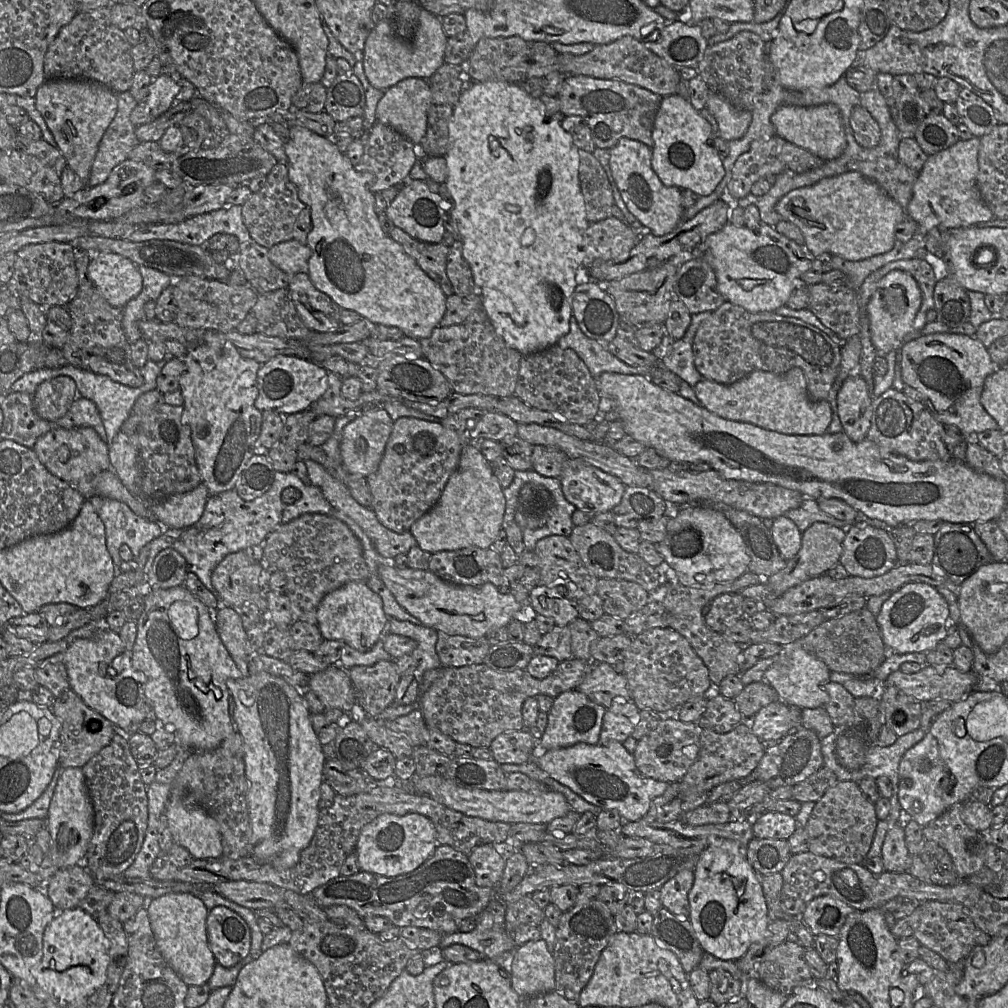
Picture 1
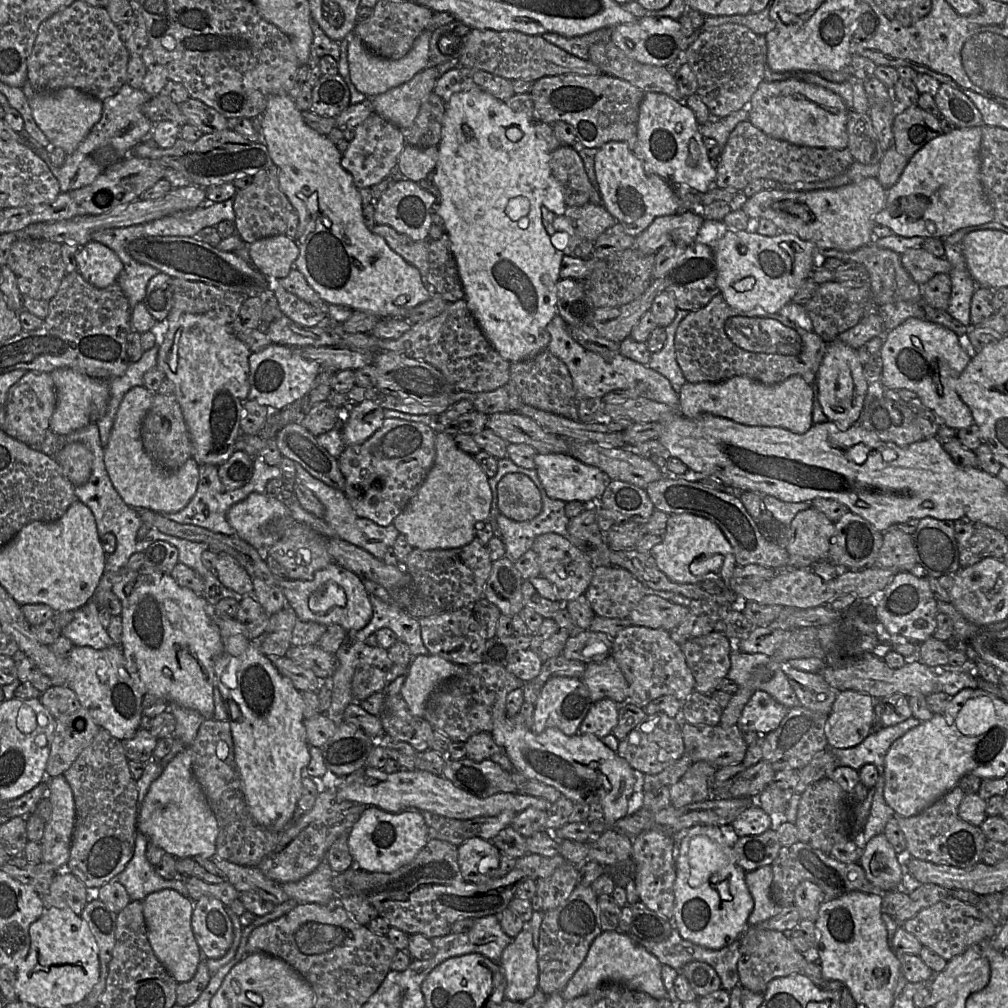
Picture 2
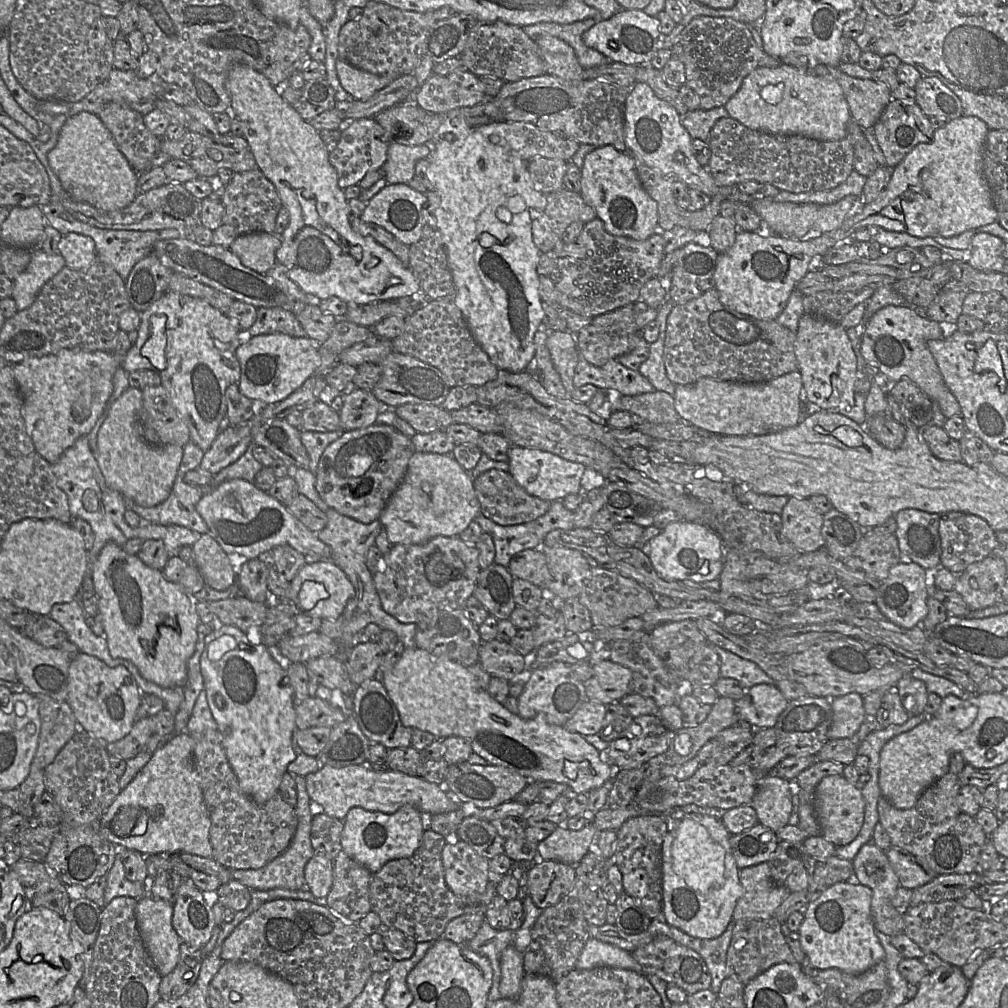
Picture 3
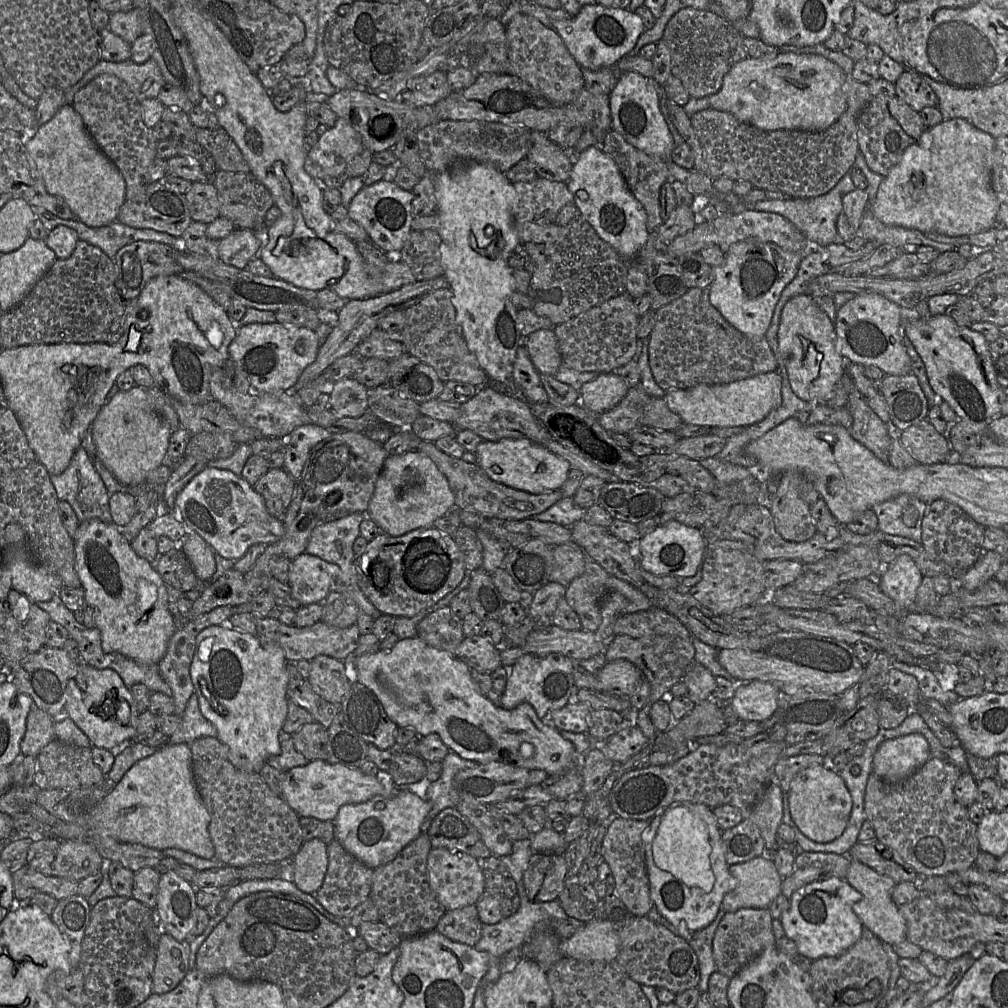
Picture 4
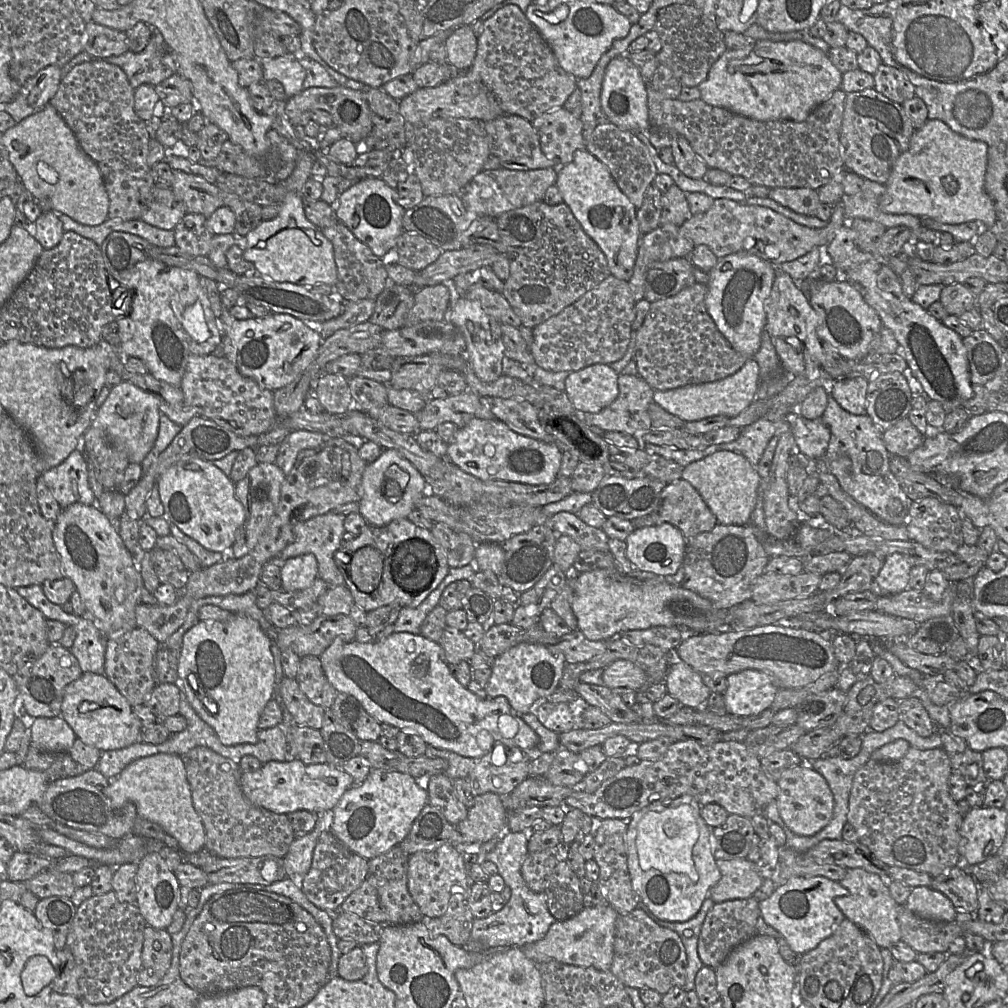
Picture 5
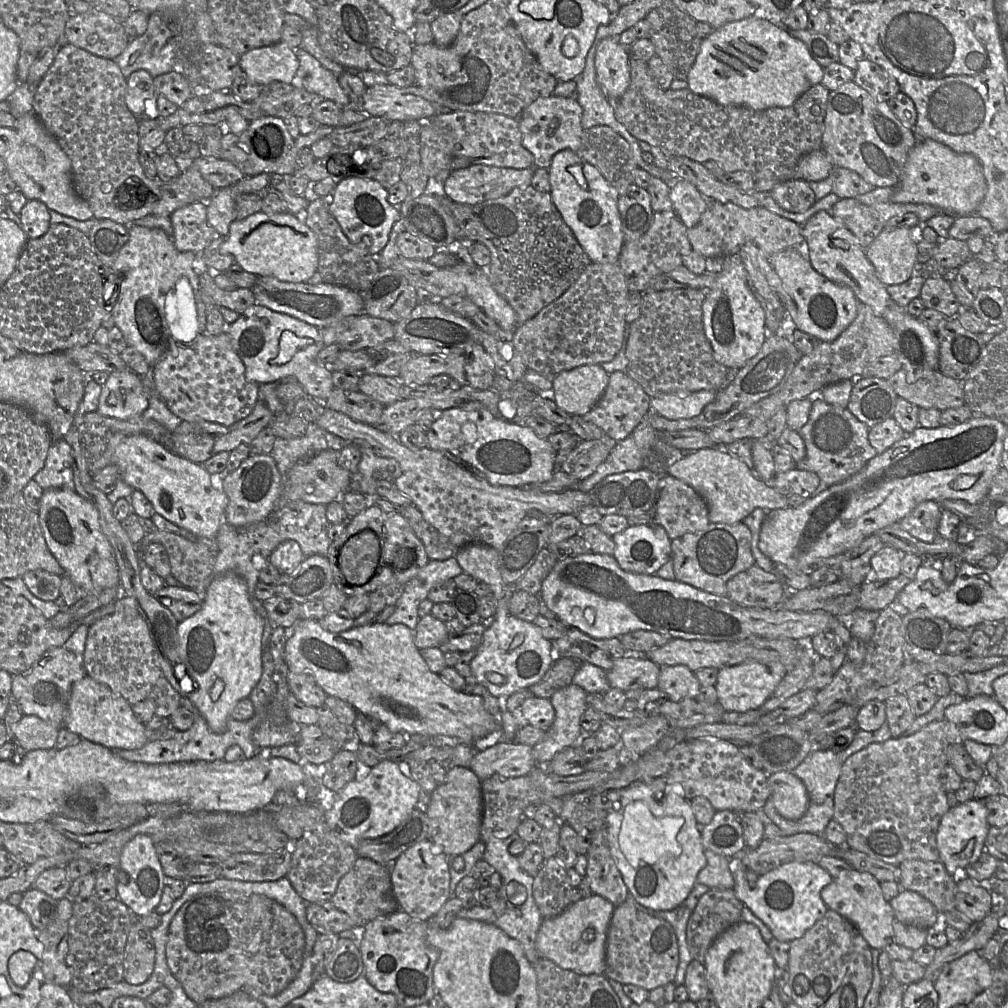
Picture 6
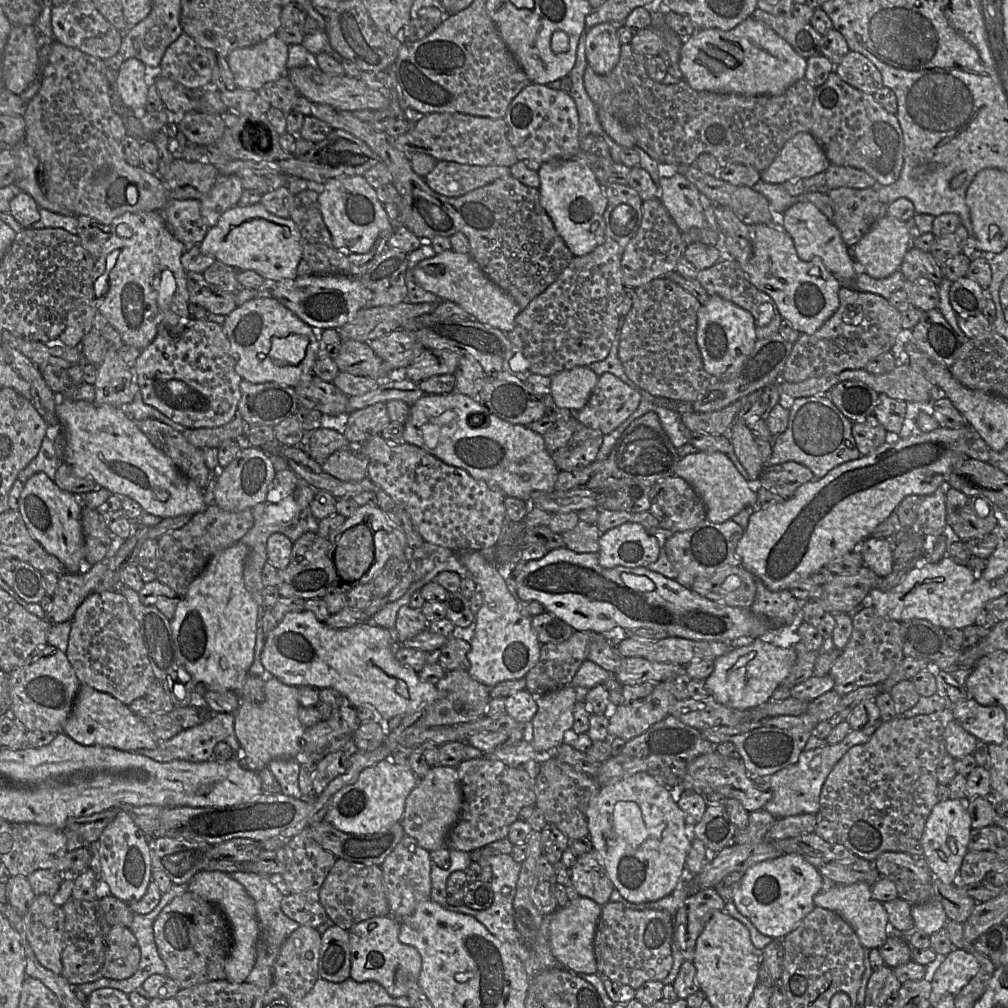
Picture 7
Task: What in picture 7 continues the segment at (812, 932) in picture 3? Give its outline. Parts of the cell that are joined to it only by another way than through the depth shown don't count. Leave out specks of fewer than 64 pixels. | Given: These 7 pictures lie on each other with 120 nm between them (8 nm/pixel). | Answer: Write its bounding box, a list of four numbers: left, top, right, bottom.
[728,853,836,939]

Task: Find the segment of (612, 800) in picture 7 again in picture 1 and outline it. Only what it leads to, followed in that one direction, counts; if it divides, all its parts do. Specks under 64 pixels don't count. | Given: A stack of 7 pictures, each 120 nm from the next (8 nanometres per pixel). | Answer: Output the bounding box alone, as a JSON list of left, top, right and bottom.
[688,840,770,961]

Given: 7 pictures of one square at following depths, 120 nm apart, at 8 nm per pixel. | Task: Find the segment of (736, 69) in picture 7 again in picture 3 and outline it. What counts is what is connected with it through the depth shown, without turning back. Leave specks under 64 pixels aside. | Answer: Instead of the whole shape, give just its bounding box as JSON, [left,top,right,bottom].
[724,64,851,141]

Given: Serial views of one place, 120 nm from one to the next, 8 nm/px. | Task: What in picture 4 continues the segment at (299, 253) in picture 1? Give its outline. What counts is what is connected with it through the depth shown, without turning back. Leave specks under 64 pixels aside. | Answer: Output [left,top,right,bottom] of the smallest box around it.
[218,228,261,269]

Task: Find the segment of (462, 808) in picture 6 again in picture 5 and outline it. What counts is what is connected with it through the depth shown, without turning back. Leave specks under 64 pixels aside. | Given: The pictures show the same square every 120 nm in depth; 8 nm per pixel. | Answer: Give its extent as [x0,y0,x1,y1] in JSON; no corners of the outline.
[457,792,508,843]

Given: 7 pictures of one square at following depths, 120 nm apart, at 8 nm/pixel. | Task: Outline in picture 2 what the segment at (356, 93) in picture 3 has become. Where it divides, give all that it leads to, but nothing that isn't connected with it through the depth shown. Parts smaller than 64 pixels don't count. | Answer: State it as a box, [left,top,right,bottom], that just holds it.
[347,28,432,97]

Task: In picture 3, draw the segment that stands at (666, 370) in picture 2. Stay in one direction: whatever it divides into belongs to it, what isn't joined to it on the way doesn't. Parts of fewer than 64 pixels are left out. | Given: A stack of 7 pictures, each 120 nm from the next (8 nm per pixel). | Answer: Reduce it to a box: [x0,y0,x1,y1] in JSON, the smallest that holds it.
[639,328,675,394]

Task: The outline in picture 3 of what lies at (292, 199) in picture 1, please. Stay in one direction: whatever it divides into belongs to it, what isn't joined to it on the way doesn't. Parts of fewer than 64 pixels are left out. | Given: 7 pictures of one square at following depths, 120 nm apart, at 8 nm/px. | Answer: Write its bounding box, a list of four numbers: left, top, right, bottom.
[220,168,283,235]

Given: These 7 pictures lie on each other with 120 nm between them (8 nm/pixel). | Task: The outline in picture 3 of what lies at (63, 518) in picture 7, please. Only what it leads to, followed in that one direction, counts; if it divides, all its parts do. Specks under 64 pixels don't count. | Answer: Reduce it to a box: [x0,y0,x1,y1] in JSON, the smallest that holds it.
[92,542,201,687]

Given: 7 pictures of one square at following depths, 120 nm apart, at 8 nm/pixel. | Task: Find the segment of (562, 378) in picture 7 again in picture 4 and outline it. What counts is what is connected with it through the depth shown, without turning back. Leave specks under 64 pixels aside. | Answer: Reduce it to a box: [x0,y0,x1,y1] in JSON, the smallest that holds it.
[579,372,627,415]

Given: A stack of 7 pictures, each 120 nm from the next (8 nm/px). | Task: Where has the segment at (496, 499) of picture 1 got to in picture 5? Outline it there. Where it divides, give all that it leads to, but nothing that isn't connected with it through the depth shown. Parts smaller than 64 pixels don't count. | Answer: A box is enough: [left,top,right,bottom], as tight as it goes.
[360,449,432,527]

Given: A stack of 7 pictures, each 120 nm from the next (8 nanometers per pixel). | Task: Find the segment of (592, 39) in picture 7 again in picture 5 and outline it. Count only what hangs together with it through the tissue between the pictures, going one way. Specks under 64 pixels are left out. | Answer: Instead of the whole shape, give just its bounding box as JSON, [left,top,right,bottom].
[601,54,651,134]

